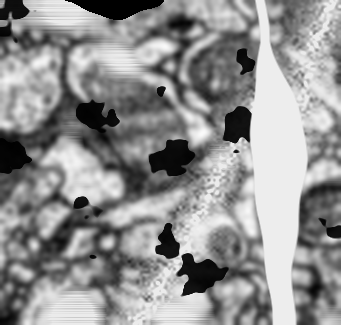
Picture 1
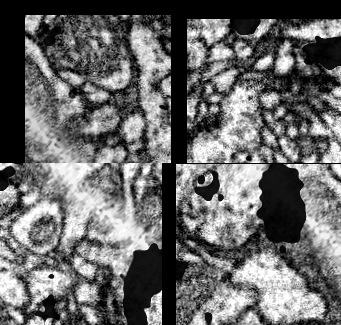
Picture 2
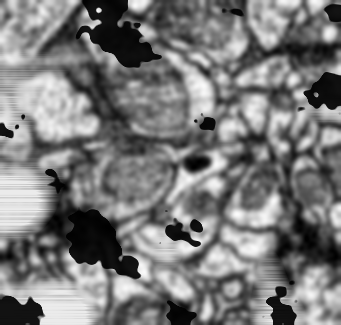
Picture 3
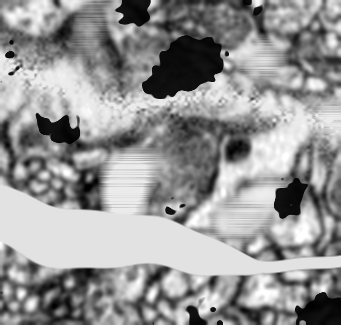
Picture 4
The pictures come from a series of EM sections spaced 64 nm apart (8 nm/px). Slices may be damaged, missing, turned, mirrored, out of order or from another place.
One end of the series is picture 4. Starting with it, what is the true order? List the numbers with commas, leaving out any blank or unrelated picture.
4, 3, 2, 1

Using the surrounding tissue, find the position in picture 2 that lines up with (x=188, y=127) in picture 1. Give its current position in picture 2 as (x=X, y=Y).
(x=54, y=94)

